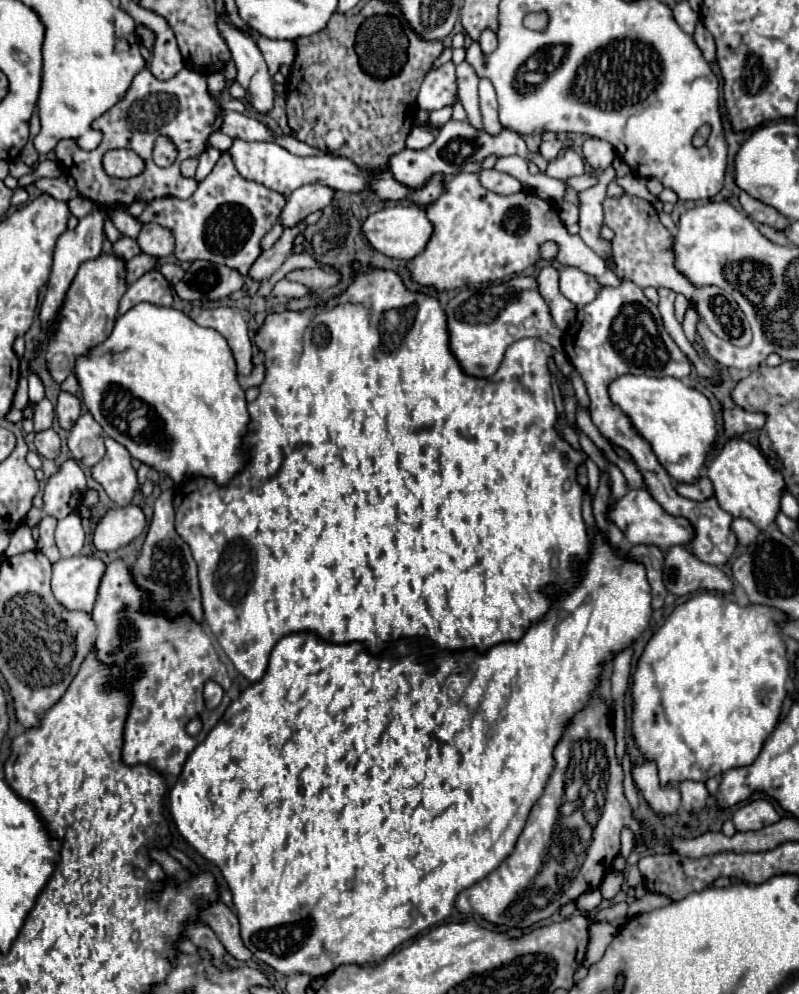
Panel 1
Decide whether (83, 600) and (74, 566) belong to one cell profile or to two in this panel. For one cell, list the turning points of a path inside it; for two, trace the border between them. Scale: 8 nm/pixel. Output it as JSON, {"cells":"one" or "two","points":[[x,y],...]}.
{"cells":"one","points":[[63,575]]}

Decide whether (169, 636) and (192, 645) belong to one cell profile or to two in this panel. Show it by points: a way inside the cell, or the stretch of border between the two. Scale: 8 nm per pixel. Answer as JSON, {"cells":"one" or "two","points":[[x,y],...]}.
{"cells":"one","points":[[180,643]]}

